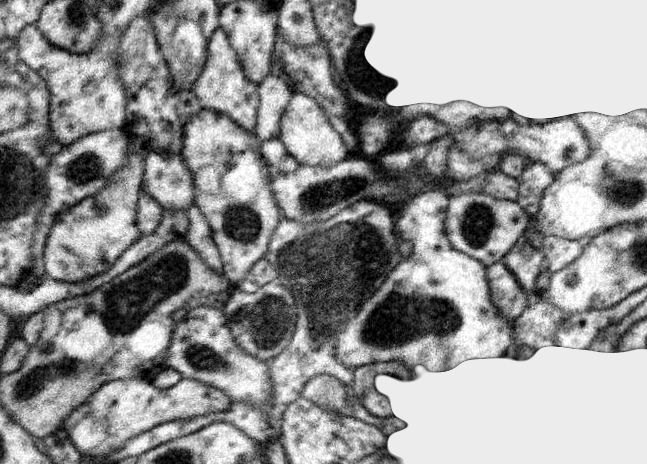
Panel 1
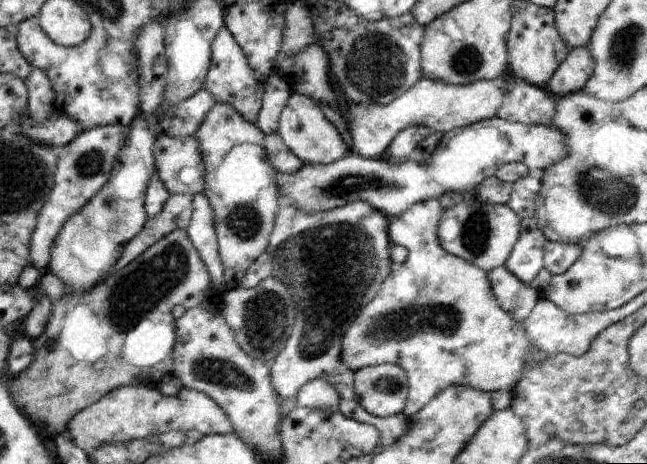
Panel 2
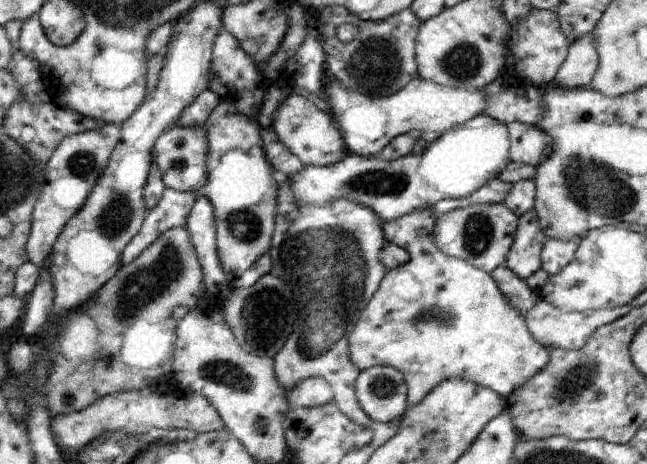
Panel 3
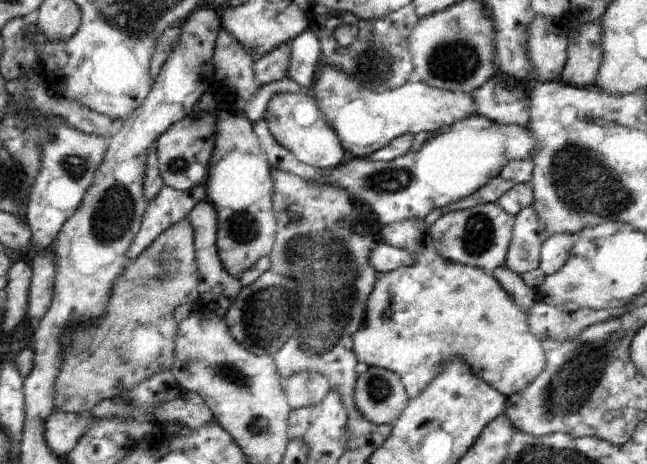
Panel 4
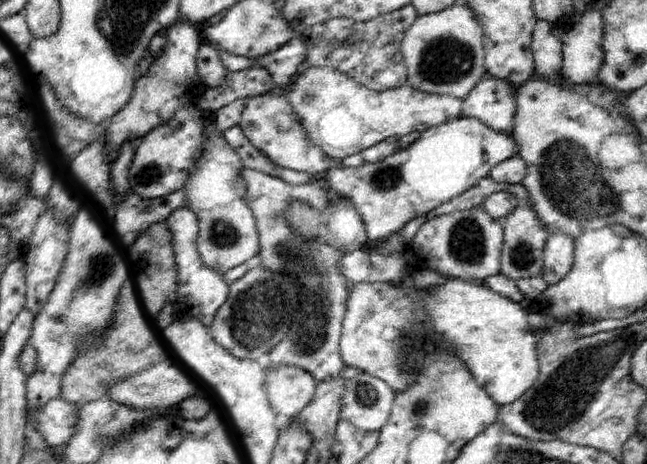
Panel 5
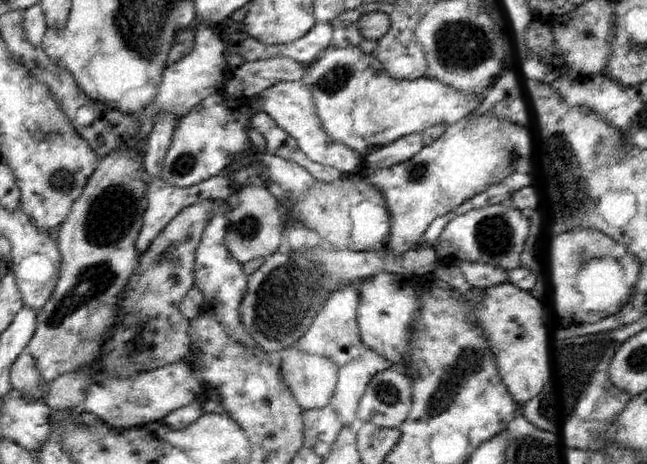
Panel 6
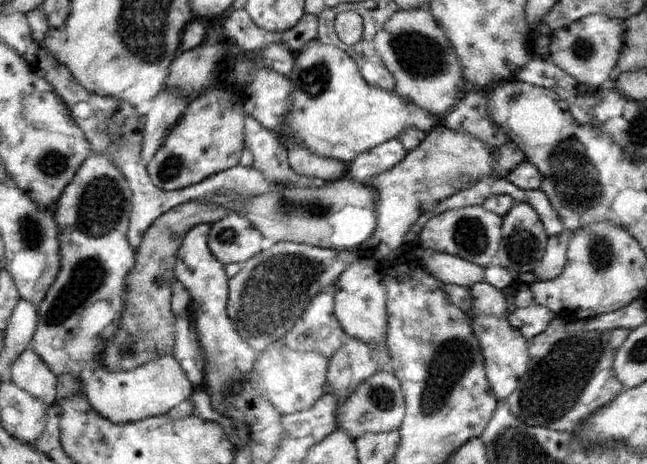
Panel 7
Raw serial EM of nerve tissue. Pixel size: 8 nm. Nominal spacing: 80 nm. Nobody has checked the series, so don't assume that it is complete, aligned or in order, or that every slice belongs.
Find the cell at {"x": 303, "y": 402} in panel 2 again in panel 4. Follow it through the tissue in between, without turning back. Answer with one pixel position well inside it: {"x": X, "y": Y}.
{"x": 307, "y": 388}

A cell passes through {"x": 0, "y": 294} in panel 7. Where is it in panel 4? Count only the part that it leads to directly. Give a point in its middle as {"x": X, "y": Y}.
{"x": 18, "y": 289}

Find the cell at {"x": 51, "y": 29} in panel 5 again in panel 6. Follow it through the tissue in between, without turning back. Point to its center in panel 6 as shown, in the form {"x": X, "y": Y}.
{"x": 57, "y": 8}

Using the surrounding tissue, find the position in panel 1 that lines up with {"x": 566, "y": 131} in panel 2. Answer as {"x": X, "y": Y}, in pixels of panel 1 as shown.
{"x": 573, "y": 128}

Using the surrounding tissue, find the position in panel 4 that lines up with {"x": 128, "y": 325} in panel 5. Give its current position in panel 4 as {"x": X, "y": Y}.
{"x": 120, "y": 335}

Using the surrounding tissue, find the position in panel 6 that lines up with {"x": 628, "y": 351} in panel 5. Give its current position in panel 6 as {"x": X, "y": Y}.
{"x": 609, "y": 354}

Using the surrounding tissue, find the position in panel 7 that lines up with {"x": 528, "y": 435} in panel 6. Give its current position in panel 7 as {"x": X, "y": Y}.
{"x": 510, "y": 430}

